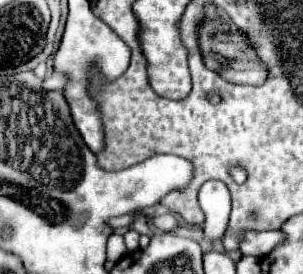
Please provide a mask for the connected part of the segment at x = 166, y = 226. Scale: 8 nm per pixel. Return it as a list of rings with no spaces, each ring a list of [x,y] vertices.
[[[166,214],[166,216],[158,216],[158,218],[150,218],[152,222],[154,222],[154,226],[156,228],[160,228],[162,232],[172,232],[172,230],[176,230],[180,224],[178,224],[178,220],[172,216],[172,214]]]

